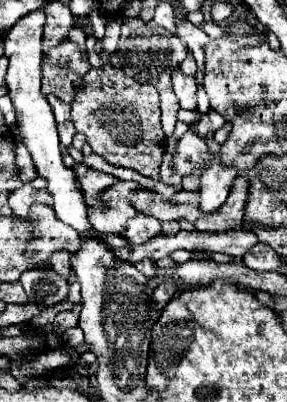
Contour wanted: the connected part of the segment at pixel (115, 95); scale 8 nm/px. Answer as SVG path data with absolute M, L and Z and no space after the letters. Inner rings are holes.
M120 17L107 19L102 40L105 50L101 50L103 68L91 68L83 76L83 90L71 104L71 118L75 130L85 134L87 144L93 148L95 154L99 154L111 164L133 168L139 174L157 180L159 164L165 152L159 94L151 84L139 84L133 78L125 76L123 70L111 66L109 58L117 52L121 24Z

